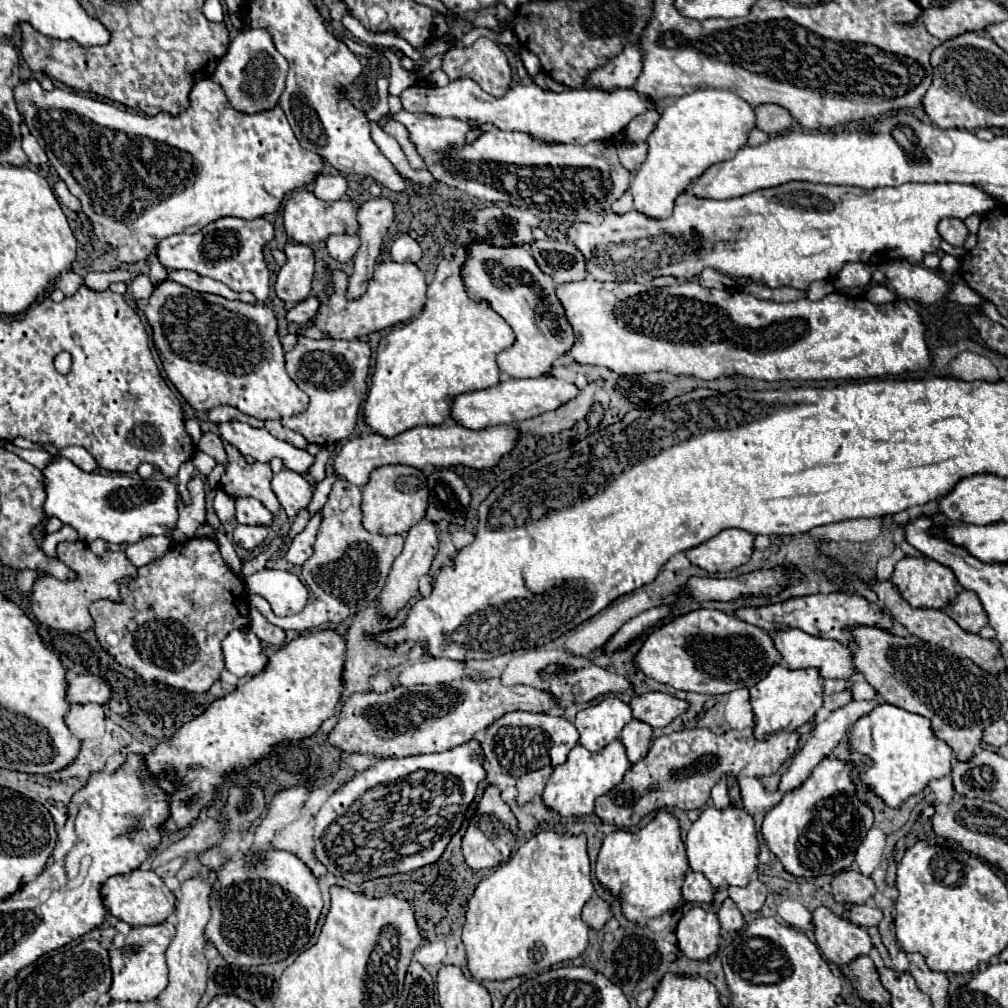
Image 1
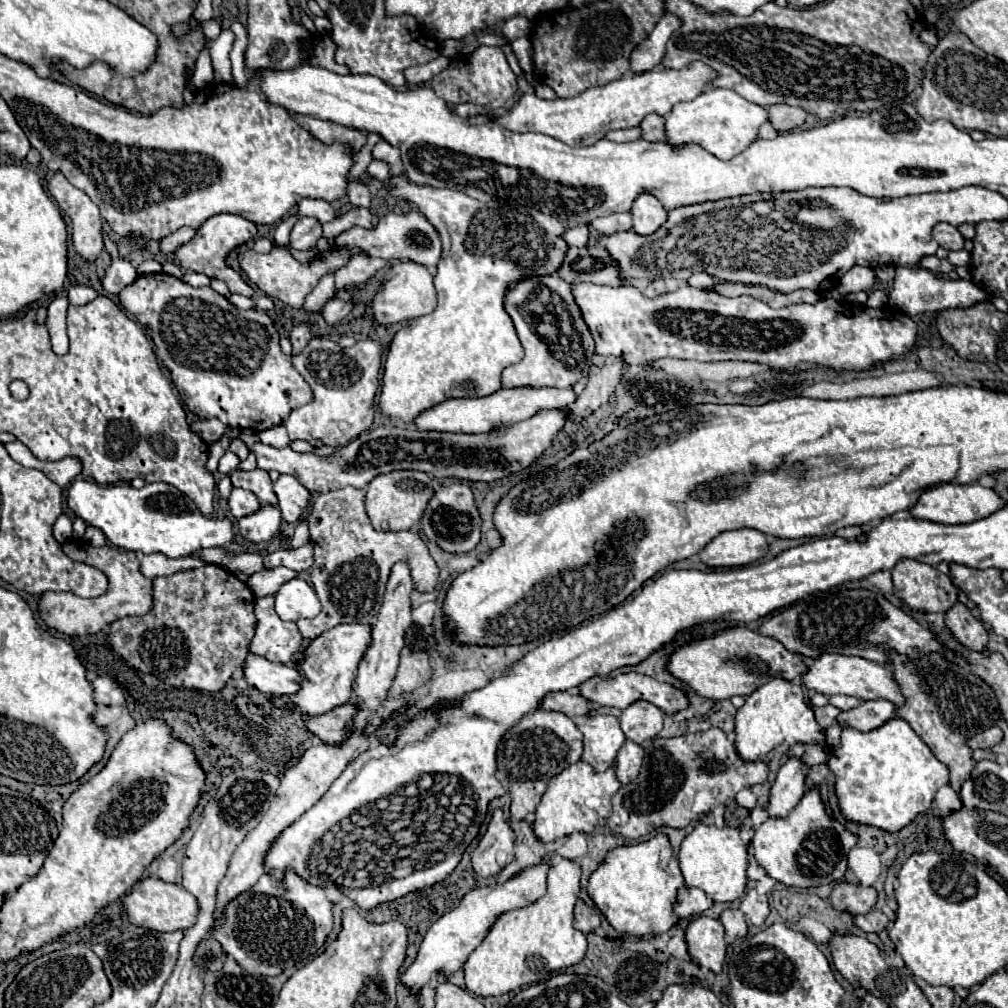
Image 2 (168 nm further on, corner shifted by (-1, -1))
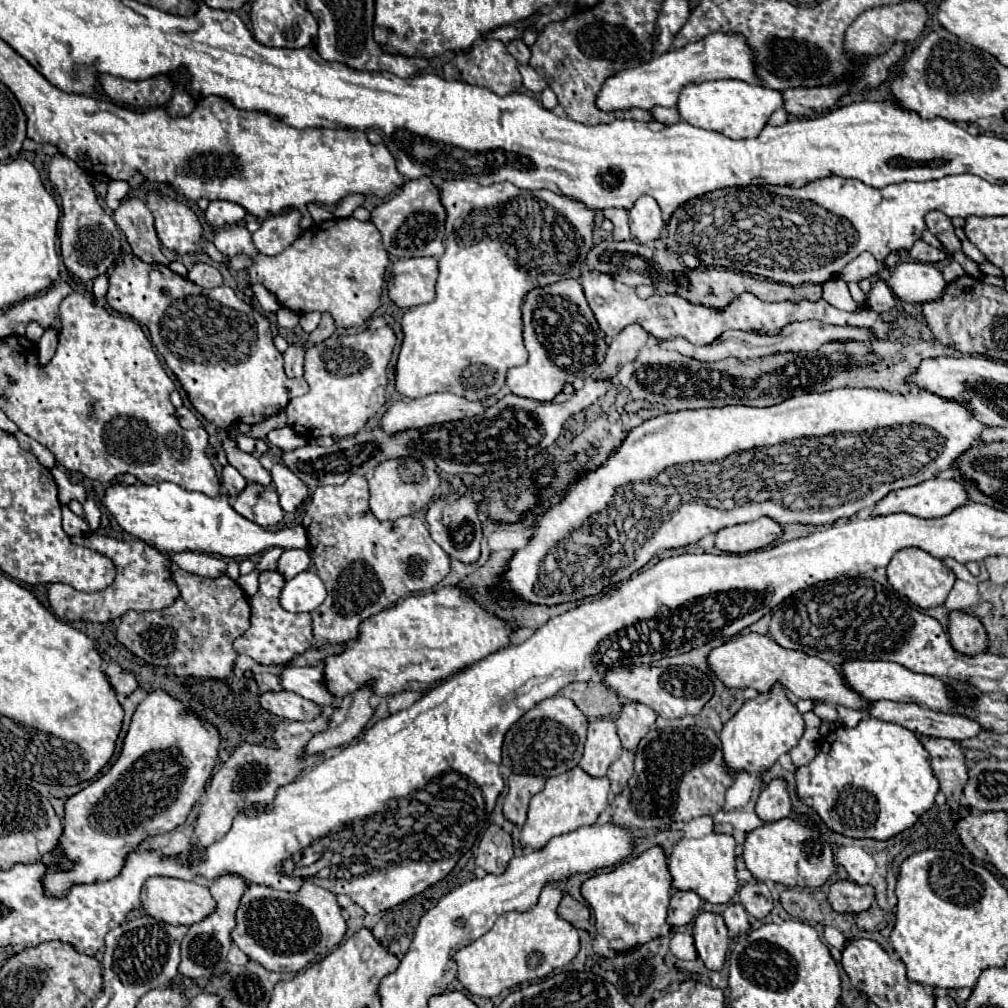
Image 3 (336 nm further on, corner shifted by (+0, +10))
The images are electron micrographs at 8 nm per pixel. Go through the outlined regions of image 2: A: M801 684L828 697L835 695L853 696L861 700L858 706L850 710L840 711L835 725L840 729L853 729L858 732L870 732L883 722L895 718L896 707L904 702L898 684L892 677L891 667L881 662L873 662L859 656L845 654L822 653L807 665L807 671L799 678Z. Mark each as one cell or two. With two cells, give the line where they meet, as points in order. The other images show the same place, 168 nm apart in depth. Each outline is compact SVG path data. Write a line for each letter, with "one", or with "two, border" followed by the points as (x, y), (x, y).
A: two, border (861, 701), (881, 697), (897, 705)

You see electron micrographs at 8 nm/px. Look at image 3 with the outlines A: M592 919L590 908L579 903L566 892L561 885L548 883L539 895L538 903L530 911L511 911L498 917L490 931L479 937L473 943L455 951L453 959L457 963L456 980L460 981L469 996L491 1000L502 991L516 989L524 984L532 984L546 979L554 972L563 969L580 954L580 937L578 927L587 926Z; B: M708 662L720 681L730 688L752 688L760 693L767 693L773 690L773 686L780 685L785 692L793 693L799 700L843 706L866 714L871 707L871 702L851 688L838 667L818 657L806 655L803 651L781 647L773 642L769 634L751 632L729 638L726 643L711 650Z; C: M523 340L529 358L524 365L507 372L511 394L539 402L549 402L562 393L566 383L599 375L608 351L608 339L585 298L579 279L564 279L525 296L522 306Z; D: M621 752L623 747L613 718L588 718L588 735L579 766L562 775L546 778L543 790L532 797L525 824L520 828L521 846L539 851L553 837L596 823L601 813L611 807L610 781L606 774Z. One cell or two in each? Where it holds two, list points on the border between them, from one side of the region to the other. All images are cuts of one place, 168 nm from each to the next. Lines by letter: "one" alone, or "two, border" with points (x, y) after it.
A: two, border (563, 892), (556, 906), (556, 914), (577, 927)
B: one
C: one
D: two, border (580, 766), (591, 777), (605, 776)

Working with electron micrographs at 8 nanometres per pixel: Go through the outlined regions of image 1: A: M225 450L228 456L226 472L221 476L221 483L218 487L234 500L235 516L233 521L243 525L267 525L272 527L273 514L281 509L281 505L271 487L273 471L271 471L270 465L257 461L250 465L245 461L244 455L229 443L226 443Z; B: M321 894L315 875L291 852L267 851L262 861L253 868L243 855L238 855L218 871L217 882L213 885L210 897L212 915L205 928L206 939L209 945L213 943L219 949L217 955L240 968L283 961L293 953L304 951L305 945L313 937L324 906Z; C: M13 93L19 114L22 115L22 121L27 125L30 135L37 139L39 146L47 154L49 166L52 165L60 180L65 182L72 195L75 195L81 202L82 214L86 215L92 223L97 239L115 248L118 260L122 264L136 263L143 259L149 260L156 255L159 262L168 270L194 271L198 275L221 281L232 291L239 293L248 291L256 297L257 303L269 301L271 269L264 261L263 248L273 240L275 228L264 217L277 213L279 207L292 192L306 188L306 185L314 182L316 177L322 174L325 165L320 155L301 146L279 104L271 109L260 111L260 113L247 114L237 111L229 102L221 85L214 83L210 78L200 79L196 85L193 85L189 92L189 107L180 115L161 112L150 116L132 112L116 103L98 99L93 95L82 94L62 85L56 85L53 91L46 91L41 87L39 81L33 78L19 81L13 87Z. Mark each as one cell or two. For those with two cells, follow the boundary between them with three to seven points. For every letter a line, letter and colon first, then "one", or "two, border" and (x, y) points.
A: two, border (234, 500), (239, 496), (253, 496), (272, 514)
B: one
C: two, border (263, 217), (248, 219), (221, 216), (197, 232), (166, 236), (156, 246), (155, 254)

